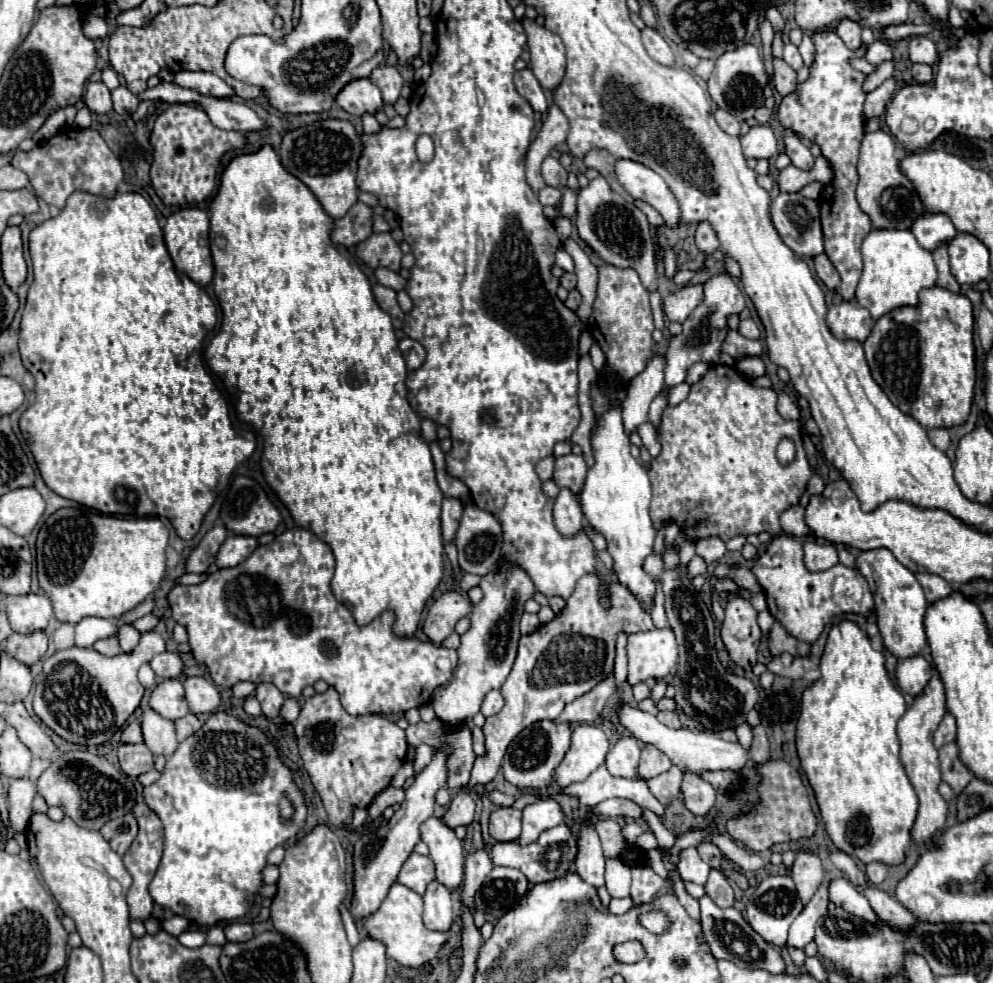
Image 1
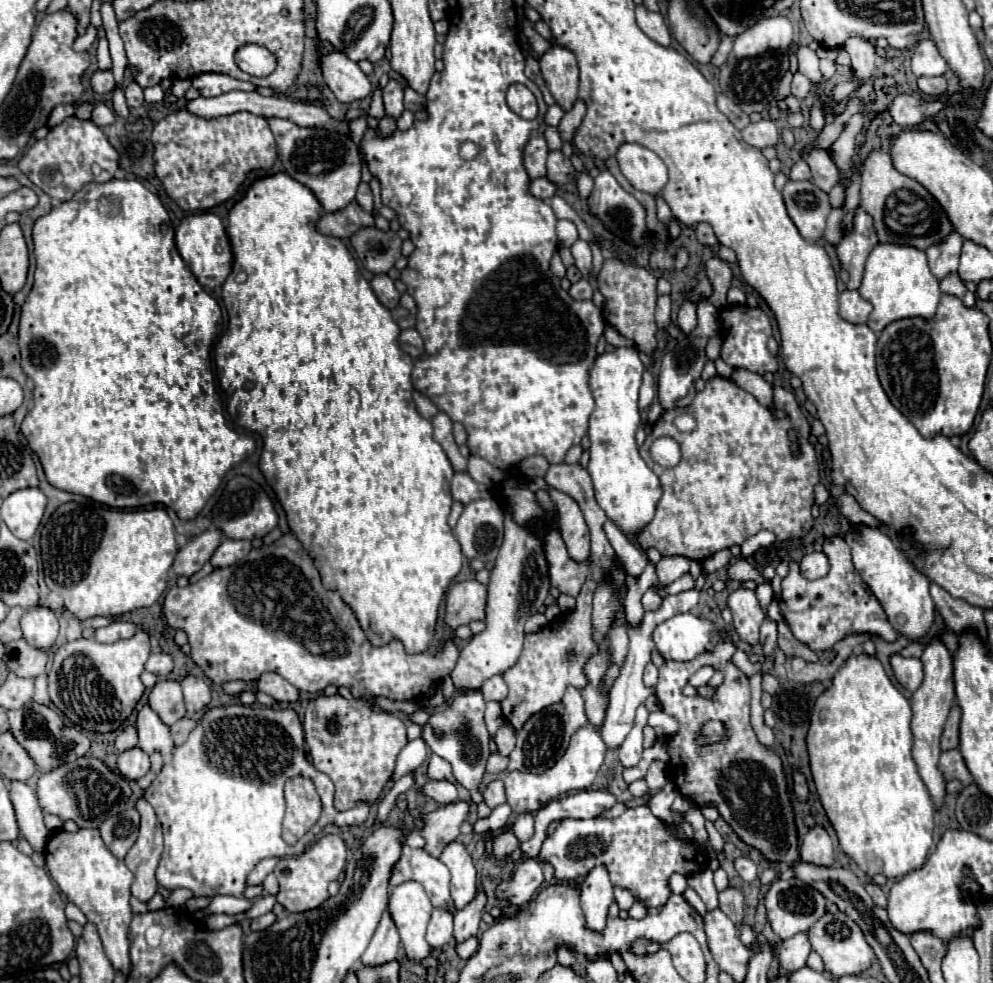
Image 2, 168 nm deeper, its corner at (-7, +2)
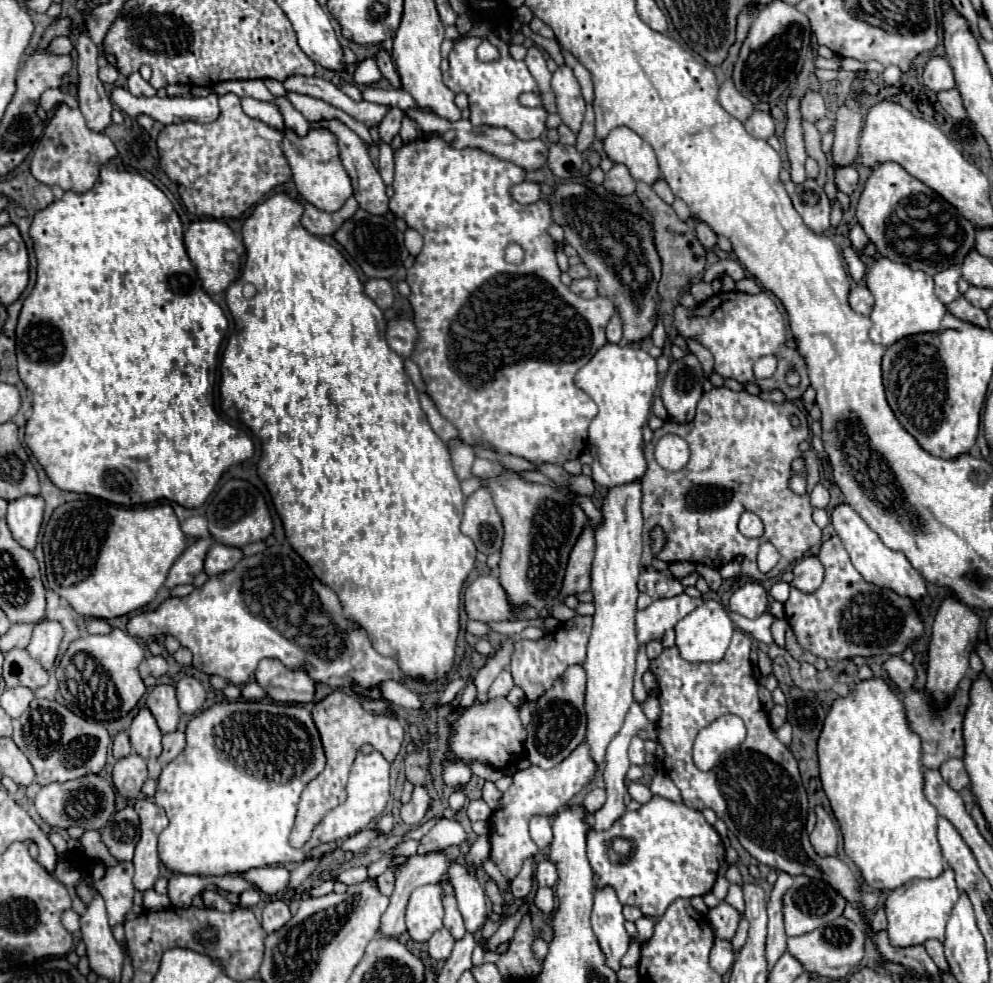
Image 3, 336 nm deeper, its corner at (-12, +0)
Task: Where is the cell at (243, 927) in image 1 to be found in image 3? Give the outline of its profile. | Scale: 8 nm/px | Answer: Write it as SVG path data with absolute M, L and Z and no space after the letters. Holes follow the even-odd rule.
M274 900L274 902L268 902L262 912L262 926L270 934L270 932L276 932L278 928L282 928L290 918L292 918L292 914L290 914L288 904L282 900Z

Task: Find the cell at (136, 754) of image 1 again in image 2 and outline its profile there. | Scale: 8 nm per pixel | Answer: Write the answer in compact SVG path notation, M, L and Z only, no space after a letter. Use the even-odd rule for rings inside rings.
M131 748L119 754L117 766L125 778L137 780L149 772L151 762L149 762L149 754L145 754L141 748Z

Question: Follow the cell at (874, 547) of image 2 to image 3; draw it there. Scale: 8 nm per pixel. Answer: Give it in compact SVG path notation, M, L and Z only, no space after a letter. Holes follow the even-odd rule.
M840 504L832 510L832 526L834 526L836 534L840 536L844 548L848 550L854 568L864 576L864 580L870 580L872 584L878 584L878 586L886 586L886 588L898 592L900 596L910 596L914 602L926 594L926 584L924 584L924 578L920 576L920 572L916 568L912 568L912 564L908 562L908 558L902 552L890 550L888 546L884 546L884 542L878 538L878 534L868 528L868 524L856 514L856 510L850 504Z

